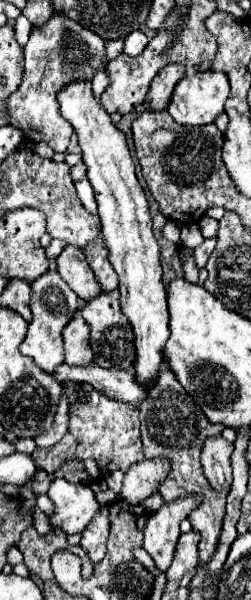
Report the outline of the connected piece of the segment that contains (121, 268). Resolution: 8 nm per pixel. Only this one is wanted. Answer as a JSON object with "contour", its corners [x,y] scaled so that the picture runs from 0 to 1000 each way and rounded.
{"contour":[[[303,133],[231,153],[239,190],[287,207],[311,240],[327,247],[327,263],[351,280],[343,293],[375,313],[375,330],[390,340],[390,360],[406,370],[414,407],[446,447],[478,467],[478,510],[534,550],[542,603],[534,627],[542,637],[598,643],[637,620],[653,603],[653,570],[677,560],[669,547],[669,513],[661,513],[661,480],[645,473],[637,443],[637,410],[606,390],[606,363],[590,353],[582,323],[534,290],[534,270],[502,240],[494,223],[454,210],[438,190],[414,183],[398,167],[367,157],[359,133]]]}

